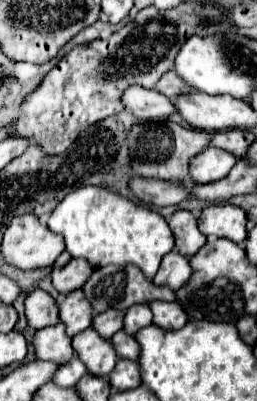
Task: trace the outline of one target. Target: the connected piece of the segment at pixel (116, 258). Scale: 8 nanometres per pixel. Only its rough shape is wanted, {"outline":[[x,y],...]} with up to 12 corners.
{"outline":[[80,187],[48,229],[94,269],[152,279],[174,237],[166,219],[110,189]]}

